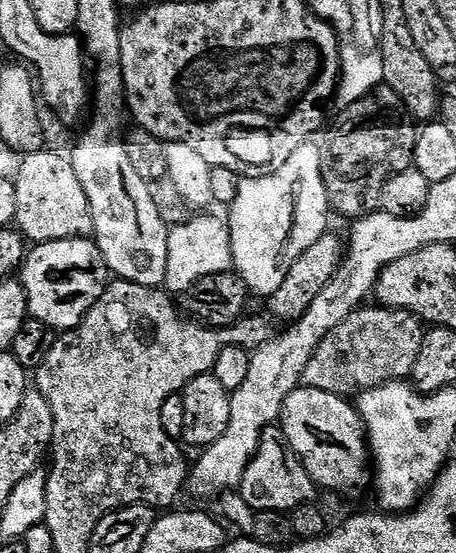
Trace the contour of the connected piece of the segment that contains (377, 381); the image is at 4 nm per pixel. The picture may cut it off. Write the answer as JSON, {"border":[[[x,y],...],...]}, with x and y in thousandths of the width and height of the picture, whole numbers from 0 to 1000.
{"border":[[[807,553],[768,566],[768,573],[697,624],[689,646],[680,646],[680,660],[667,669],[664,698],[706,703],[706,711],[781,718],[792,707],[875,693],[901,680],[908,653],[917,653],[917,638],[925,633],[932,586],[901,561]]]}

